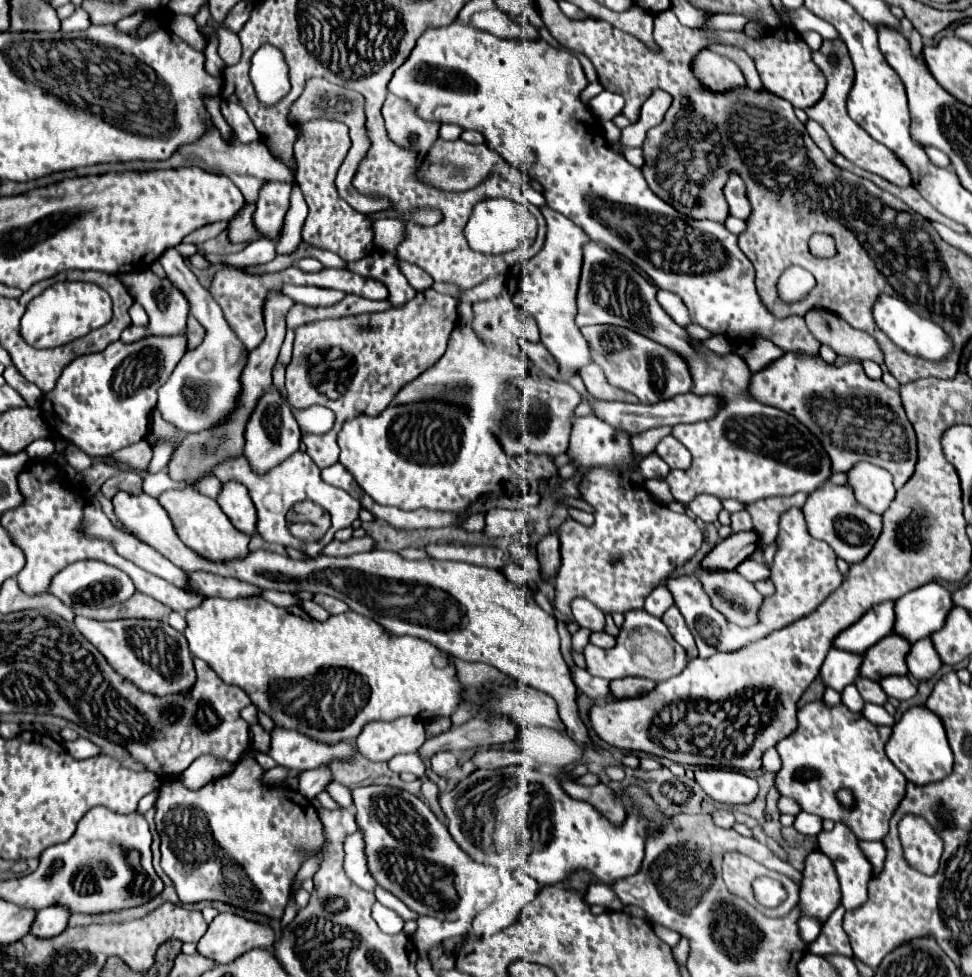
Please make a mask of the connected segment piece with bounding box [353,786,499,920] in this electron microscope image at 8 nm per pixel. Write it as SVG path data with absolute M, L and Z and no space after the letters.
M389 786L355 788L353 798L357 824L365 832L371 876L413 912L439 920L455 920L473 916L495 900L499 888L495 868L473 862L421 798Z

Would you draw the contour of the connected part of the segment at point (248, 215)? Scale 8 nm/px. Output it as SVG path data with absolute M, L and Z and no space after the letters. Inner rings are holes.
M245 202L241 212L237 212L237 216L233 216L229 220L229 226L227 226L227 236L233 244L239 244L239 242L253 242L253 240L259 240L259 230L255 228L253 224L253 212L255 212L255 204L249 204Z

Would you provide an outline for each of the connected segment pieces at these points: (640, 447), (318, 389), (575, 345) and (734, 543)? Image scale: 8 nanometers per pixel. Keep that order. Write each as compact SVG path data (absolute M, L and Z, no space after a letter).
M669 426L645 430L645 432L641 432L641 434L637 434L637 436L631 438L631 446L633 446L633 450L635 450L637 454L647 456L647 454L651 454L651 452L655 450L655 446L659 444L659 440L665 438L667 434L671 434L671 428L669 428Z
M433 288L417 292L413 300L407 302L403 308L389 308L385 312L377 314L359 314L359 316L347 316L339 320L323 320L323 322L311 322L295 330L295 342L293 342L293 358L287 364L285 372L285 388L287 388L287 400L293 408L303 410L309 406L325 406L335 412L335 426L325 432L325 436L303 436L303 444L307 446L307 454L313 458L313 462L319 468L333 466L339 462L339 446L337 446L337 432L341 430L343 422L349 420L349 416L369 414L377 416L383 412L389 404L393 404L395 394L399 388L421 376L427 368L431 368L447 348L447 340L451 330L457 322L457 302L451 296L443 296L435 292Z
M543 206L541 208L547 220L547 240L543 250L527 262L519 262L507 278L507 290L515 306L523 308L529 316L535 318L541 342L559 362L565 376L579 372L581 366L589 364L589 346L575 324L575 294L583 264L583 244L591 238L571 220L563 218L559 212Z
M755 530L731 534L711 550L711 554L703 560L703 568L723 568L723 570L737 568L757 550L757 546L759 536L755 536Z

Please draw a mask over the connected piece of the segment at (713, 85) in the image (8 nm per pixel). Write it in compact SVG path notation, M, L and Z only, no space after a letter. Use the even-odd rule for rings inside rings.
M701 50L693 58L691 68L695 78L701 82L701 86L707 88L709 92L725 94L737 88L747 88L741 68L733 60L719 56L711 50Z

